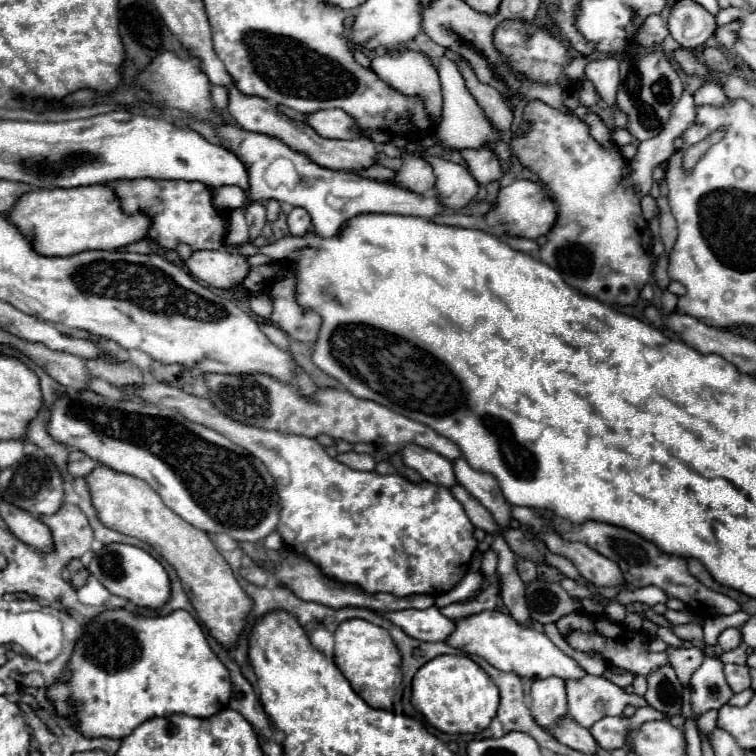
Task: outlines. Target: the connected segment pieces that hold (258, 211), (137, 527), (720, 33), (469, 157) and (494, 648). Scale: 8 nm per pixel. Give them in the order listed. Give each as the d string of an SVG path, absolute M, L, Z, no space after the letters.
M247 202L243 210L247 216L247 224L249 224L249 238L255 240L267 222L265 220L265 206L263 206L263 202Z
M97 466L85 476L85 480L87 488L91 488L91 502L99 512L99 520L103 520L107 528L135 536L159 552L159 556L175 568L185 594L189 596L199 620L205 624L209 634L223 646L231 648L237 634L241 634L245 626L245 616L251 610L253 602L241 590L229 564L215 550L209 534L197 530L193 524L185 522L171 508L167 508L159 494L145 480L129 474L119 474L107 466Z
M735 20L735 22L731 22L731 24L727 24L727 26L721 26L721 28L715 30L717 40L719 40L727 50L731 50L731 48L735 46L737 32L739 32L739 24L741 24L741 20Z
M483 146L477 150L465 148L465 150L461 150L461 156L467 162L471 176L475 176L475 180L479 184L489 184L489 182L499 180L503 176L501 162L489 146Z
M483 610L479 614L455 620L455 630L449 634L445 642L467 654L485 658L491 666L503 672L515 672L525 678L559 676L563 680L569 680L569 678L581 678L585 674L585 670L573 658L563 654L543 632L525 628L517 624L509 614L497 610Z

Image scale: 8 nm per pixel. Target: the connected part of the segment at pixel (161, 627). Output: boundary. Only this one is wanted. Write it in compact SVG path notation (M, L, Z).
M125 608L101 612L85 626L83 636L77 640L67 672L69 680L57 680L51 688L47 688L47 700L59 716L67 716L67 720L71 720L87 738L123 740L139 724L173 714L209 718L227 708L231 698L229 670L209 648L197 620L185 610L175 610L167 616L141 616L131 614Z

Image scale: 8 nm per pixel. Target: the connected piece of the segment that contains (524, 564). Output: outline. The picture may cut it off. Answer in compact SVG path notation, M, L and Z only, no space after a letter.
M517 558L517 572L521 576L521 580L527 584L531 584L531 580L537 578L537 572L535 572L535 564L531 560L523 560L523 558Z

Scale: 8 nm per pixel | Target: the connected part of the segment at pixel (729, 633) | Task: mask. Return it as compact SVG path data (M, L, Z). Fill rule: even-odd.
M727 628L721 632L719 640L717 640L719 648L723 652L729 652L729 650L735 650L737 646L741 646L741 632L737 628Z

